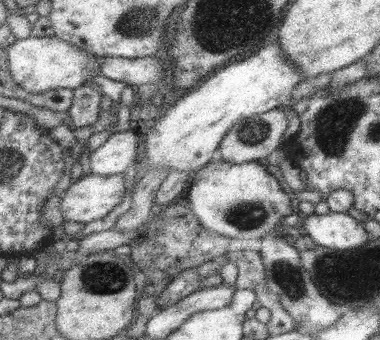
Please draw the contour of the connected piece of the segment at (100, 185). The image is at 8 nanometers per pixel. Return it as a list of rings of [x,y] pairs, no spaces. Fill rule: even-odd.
[[[90,174],[81,177],[69,188],[61,200],[64,222],[89,223],[110,215],[125,196],[123,174],[102,176]]]

